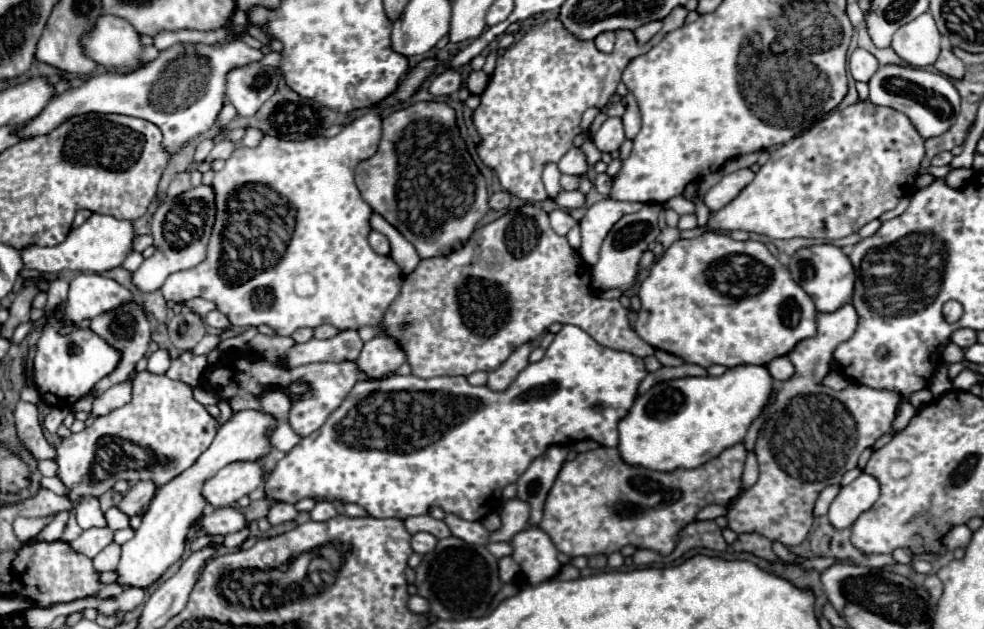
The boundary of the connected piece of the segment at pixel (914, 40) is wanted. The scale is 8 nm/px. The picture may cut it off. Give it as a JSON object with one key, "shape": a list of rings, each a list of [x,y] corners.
{"shape":[[[922,13],[894,33],[892,45],[896,55],[910,67],[928,67],[940,53],[940,31],[930,13]]]}

